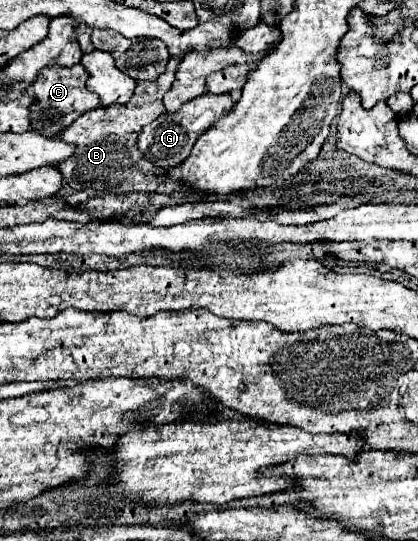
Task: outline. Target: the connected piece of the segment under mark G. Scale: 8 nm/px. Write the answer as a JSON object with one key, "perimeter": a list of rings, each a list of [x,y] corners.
{"perimeter":[[[204,93],[200,97],[194,97],[188,103],[184,103],[176,113],[164,113],[156,121],[146,125],[146,129],[142,129],[142,135],[138,135],[138,149],[156,167],[170,169],[170,167],[178,165],[180,161],[184,161],[190,155],[190,149],[198,141],[198,137],[206,129],[210,129],[218,119],[222,119],[226,113],[230,113],[232,107],[234,107],[234,103],[228,95]]]}

